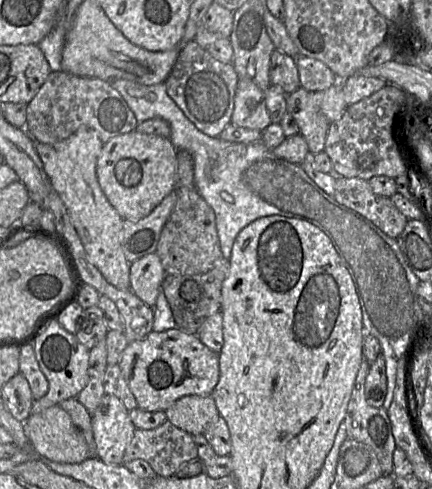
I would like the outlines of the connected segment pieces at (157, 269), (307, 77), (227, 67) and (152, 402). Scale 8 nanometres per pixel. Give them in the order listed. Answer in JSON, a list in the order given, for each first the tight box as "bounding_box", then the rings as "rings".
[{"bounding_box":[130,252,166,308],"rings":[[[154,252],[130,265],[130,289],[146,305],[154,308],[166,272]]]},{"bounding_box":[292,56,339,92],"rings":[[[306,56],[292,58],[296,62],[300,85],[309,92],[324,91],[339,81],[333,71],[322,61]]]},{"bounding_box":[164,40,239,137],"rings":[[[194,40],[186,43],[164,84],[167,94],[202,133],[219,137],[231,123],[239,76],[232,63],[215,59]]]},{"bounding_box":[118,328,219,411],"rings":[[[179,328],[168,329],[161,332],[151,331],[145,338],[128,343],[126,349],[123,351],[121,359],[118,363],[121,373],[127,382],[131,392],[135,396],[137,406],[142,411],[164,411],[174,404],[179,398],[187,395],[210,395],[219,381],[219,353],[216,353],[205,346],[198,338],[197,334],[190,334],[182,331]]]}]

